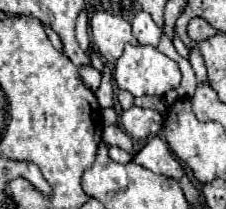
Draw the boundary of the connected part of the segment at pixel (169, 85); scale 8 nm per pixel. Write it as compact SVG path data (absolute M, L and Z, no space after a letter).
M126 45L122 57L116 61L114 65L114 79L118 83L120 89L130 91L134 97L140 95L158 95L162 97L164 93L168 93L170 89L176 89L180 85L180 69L178 63L172 61L170 57L166 57L164 53L158 51L158 47L152 45Z

